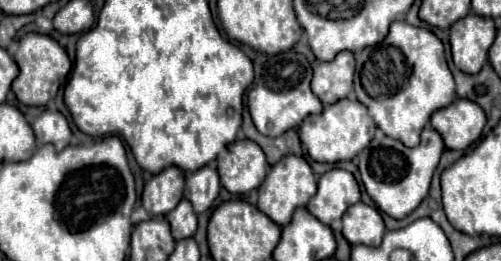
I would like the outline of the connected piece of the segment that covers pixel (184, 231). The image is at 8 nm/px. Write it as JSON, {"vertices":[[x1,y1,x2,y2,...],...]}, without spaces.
{"vertices":[[184,198,180,200,180,204,166,214,166,220,170,222,172,226,172,236,174,240,180,240,180,238,190,238,194,236,196,232,196,226,198,226,198,220,196,220,196,214,192,210,192,204]]}

